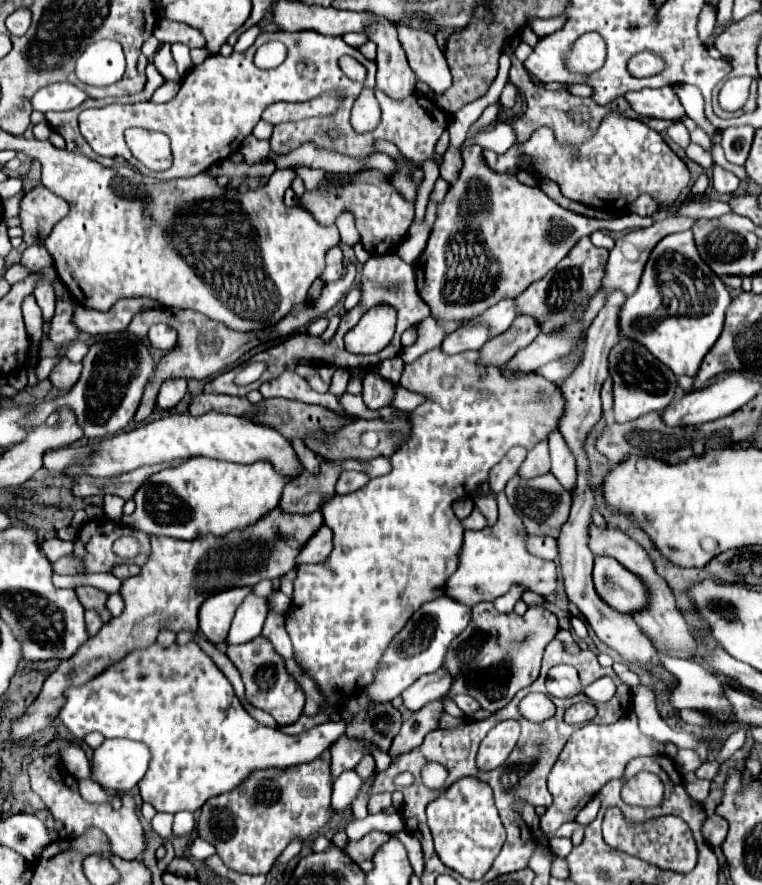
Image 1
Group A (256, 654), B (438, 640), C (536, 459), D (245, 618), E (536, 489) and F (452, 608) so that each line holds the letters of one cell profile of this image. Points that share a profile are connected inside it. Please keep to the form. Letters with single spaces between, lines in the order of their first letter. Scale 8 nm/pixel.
A
B F
C
D
E

